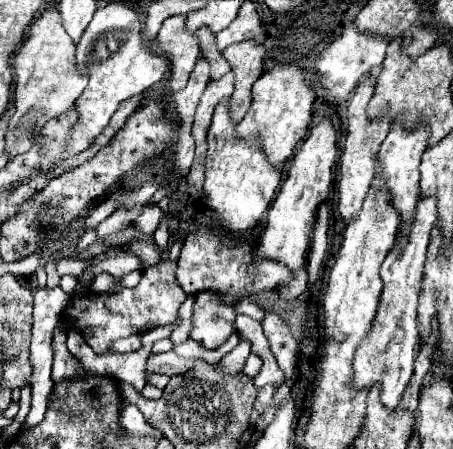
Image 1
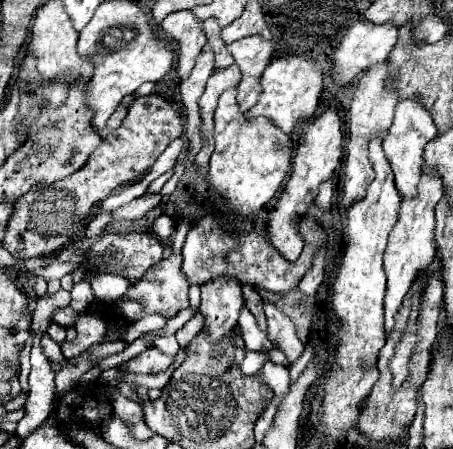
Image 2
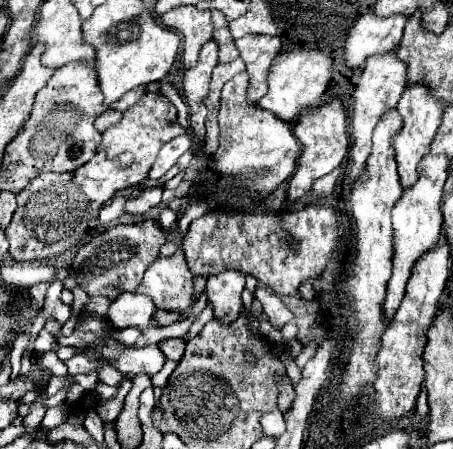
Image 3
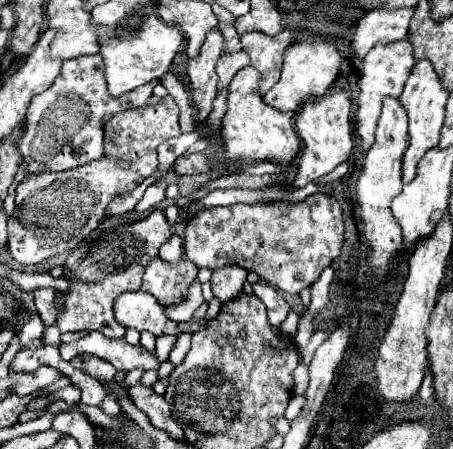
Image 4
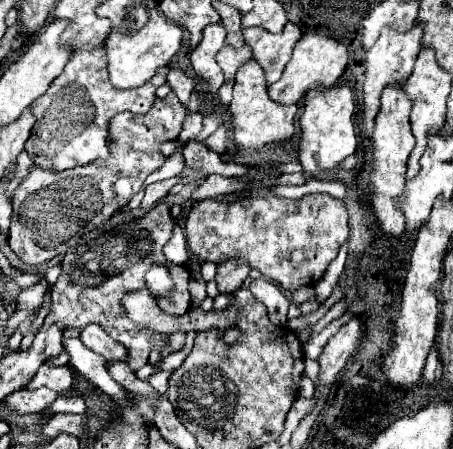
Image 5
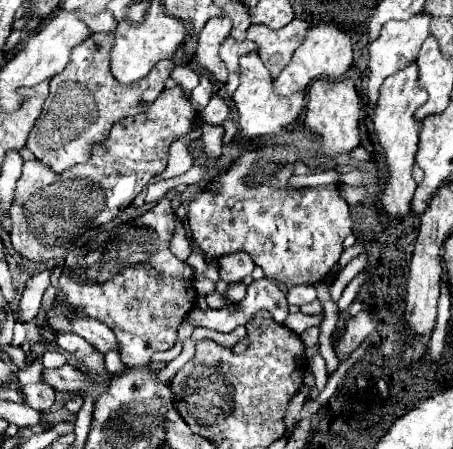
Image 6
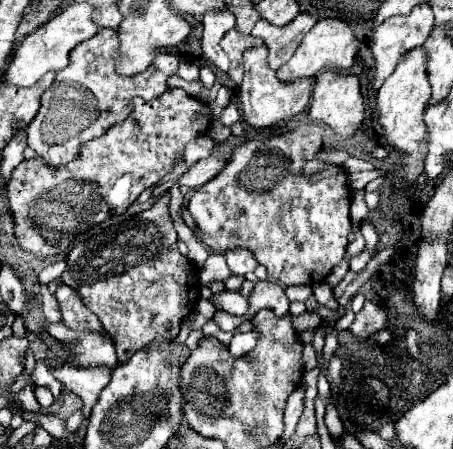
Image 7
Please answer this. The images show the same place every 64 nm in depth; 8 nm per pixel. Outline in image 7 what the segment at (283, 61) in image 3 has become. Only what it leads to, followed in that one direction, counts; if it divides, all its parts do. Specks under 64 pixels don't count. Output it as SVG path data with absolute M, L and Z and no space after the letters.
M322 18L304 36L304 40L296 48L294 56L284 66L278 68L278 76L280 76L280 80L288 82L288 80L304 78L304 76L314 78L314 76L318 76L324 70L346 70L346 68L350 68L354 64L358 48L360 48L360 40L354 36L354 32L348 26L348 22L344 22L340 18Z

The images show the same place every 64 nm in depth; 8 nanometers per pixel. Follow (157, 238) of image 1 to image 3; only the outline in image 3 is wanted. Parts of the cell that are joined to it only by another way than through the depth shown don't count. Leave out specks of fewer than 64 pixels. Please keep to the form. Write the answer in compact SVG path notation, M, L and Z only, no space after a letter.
M165 208L158 217L158 223L162 226L162 229L166 232L169 231L171 226L176 222L177 214L170 208Z

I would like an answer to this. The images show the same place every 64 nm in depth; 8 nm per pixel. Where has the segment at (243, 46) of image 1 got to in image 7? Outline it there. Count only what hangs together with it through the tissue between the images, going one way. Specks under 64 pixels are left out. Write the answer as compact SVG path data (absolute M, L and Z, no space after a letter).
M298 14L296 20L292 20L286 26L274 26L268 20L258 20L256 26L252 28L252 36L260 36L264 40L264 44L270 48L270 54L268 54L270 68L278 70L280 64L292 58L302 36L310 32L316 22L318 20L310 14Z

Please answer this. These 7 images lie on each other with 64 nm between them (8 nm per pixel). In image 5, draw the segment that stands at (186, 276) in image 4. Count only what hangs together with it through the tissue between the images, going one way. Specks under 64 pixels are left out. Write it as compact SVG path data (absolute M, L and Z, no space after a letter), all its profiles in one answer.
M152 266L146 272L146 284L152 292L158 292L158 294L166 294L172 288L172 280L164 266Z

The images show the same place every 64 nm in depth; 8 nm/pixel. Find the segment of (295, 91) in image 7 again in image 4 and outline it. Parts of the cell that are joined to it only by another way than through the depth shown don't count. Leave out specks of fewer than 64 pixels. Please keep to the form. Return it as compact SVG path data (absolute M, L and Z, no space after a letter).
M246 66L238 70L234 80L230 82L228 90L228 110L222 118L222 140L226 160L240 160L240 162L280 162L290 164L298 154L298 134L294 130L292 118L296 112L278 112L270 108L262 94L258 92L260 72L254 66Z

